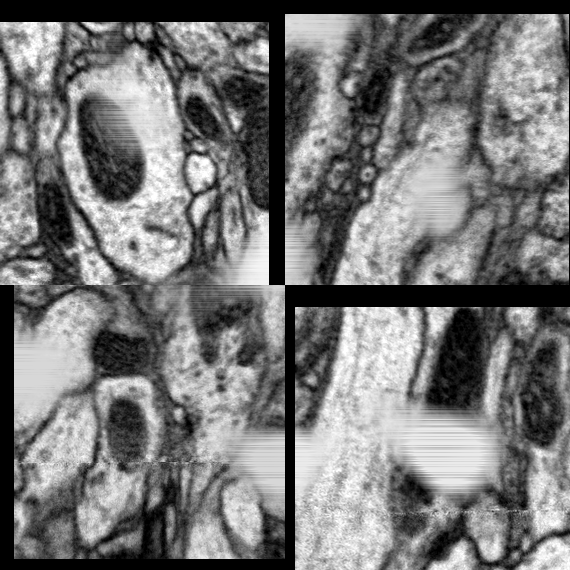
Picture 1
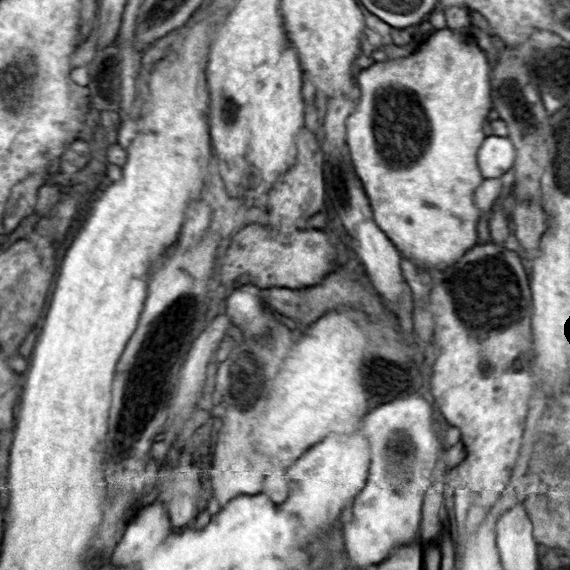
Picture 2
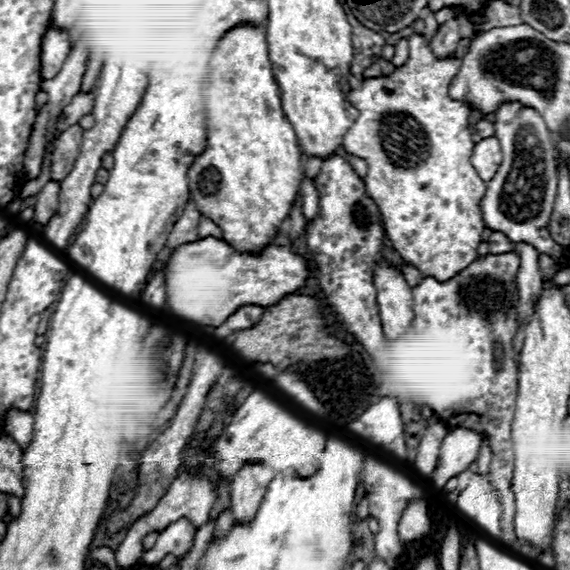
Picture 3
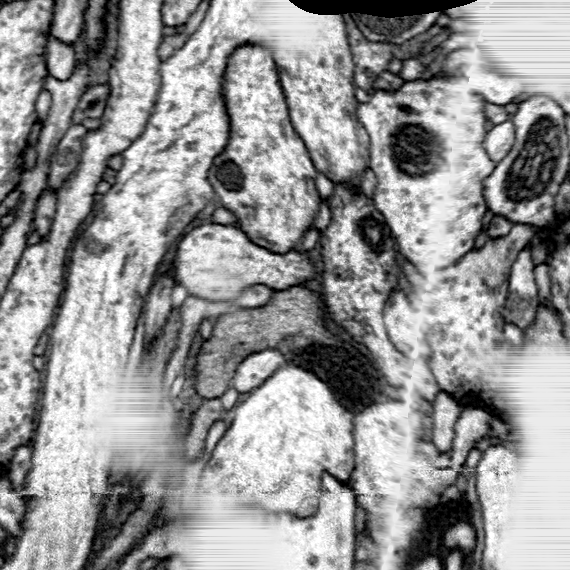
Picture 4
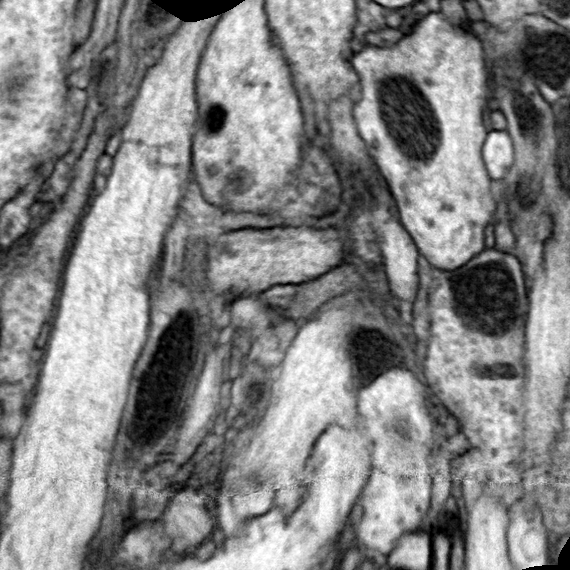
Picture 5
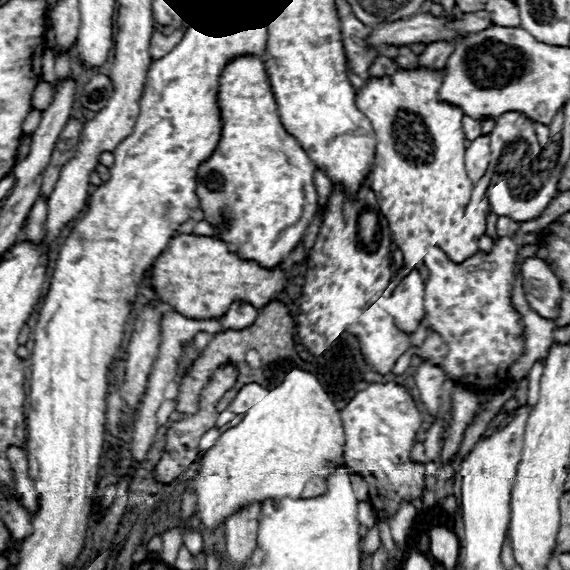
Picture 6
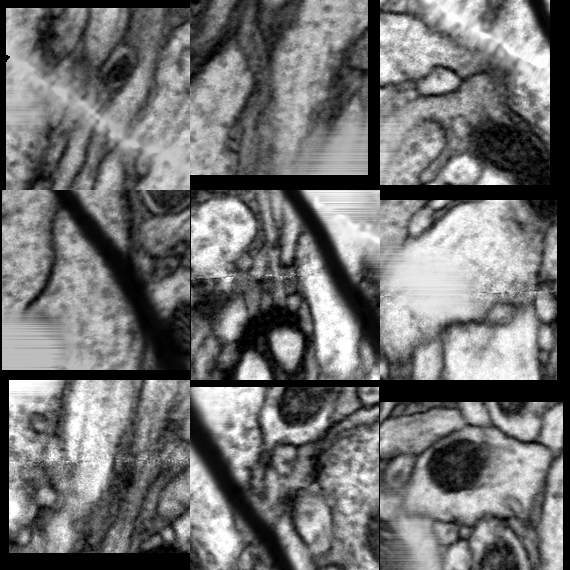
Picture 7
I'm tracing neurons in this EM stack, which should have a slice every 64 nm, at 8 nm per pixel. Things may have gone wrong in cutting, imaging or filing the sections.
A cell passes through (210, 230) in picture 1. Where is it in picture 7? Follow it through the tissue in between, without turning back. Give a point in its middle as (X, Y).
(284, 457)

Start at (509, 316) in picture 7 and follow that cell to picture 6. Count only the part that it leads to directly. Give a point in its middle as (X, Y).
(315, 488)

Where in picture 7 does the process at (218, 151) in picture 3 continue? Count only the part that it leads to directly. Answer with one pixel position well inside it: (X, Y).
(82, 336)

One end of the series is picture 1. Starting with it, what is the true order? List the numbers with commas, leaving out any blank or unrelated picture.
1, 2, 5, 3, 4, 6, 7

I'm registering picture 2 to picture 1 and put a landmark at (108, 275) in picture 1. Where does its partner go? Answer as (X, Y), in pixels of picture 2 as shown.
(388, 252)

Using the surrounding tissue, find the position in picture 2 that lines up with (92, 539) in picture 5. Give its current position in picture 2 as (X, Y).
(96, 541)

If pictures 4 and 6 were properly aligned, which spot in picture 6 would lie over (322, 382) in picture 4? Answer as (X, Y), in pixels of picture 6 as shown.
(319, 375)

